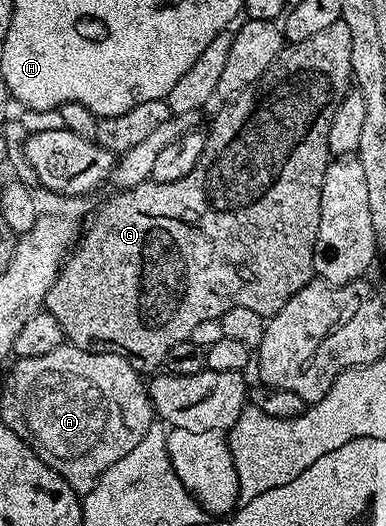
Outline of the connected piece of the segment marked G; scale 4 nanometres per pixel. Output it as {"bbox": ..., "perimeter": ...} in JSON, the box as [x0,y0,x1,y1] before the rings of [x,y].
{"bbox":[43,19,355,374],"perimeter":[[[340,19],[327,26],[327,30],[319,30],[319,34],[314,34],[312,38],[282,48],[275,62],[256,84],[222,103],[225,105],[214,114],[213,125],[207,128],[203,154],[199,154],[199,162],[195,162],[195,170],[191,170],[187,178],[179,178],[179,182],[158,184],[150,178],[139,186],[118,191],[114,200],[107,201],[98,212],[96,209],[92,213],[88,221],[89,229],[87,224],[71,255],[61,265],[61,273],[55,278],[51,290],[47,290],[43,305],[44,311],[55,314],[55,322],[59,322],[68,343],[76,348],[86,348],[88,352],[114,352],[120,356],[128,356],[133,368],[149,374],[164,365],[171,346],[179,346],[179,342],[189,339],[191,330],[195,330],[199,322],[220,320],[223,314],[227,314],[227,310],[235,310],[235,306],[247,306],[247,310],[255,310],[255,314],[271,317],[283,310],[291,297],[299,294],[299,290],[303,290],[303,286],[307,286],[314,279],[313,255],[315,238],[319,234],[323,174],[327,174],[331,159],[327,134],[331,134],[331,118],[335,118],[339,102],[343,102],[355,80],[353,58],[347,58],[347,54],[343,52],[343,42],[347,42],[347,34],[351,34],[351,30]]]}

